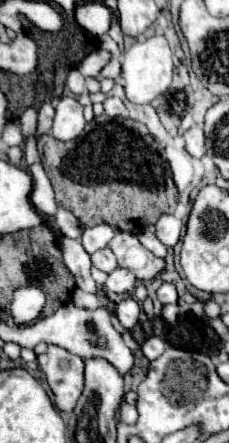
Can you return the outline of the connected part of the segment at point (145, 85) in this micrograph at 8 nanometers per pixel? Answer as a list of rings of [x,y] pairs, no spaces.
[[[153,35],[153,37],[147,37],[145,41],[137,41],[133,47],[123,51],[121,77],[123,77],[125,95],[131,103],[145,105],[145,103],[151,103],[155,97],[167,93],[173,77],[173,59],[171,59],[171,49],[167,45],[167,39]]]

